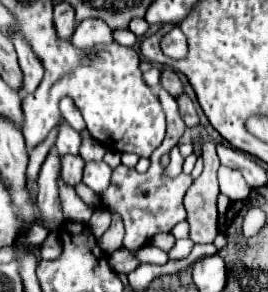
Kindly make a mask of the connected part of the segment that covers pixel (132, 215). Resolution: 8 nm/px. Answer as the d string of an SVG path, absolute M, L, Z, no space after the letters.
M165 89L157 91L157 97L161 101L163 113L166 117L166 134L161 145L155 149L150 156L150 167L147 173L137 173L135 169L129 169L125 165L119 165L113 175L111 175L111 183L107 187L107 191L99 193L99 201L103 209L115 211L121 215L127 235L125 235L125 245L127 249L139 249L145 243L149 243L153 239L153 235L161 233L169 233L177 223L185 221L187 213L183 207L183 195L189 189L189 185L193 183L191 175L179 175L175 179L167 179L163 177L163 167L161 167L161 158L164 154L168 154L171 149L177 145L180 137L183 135L186 125L177 109L177 101L173 95L169 95Z

